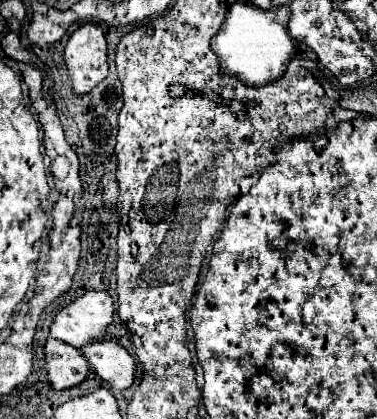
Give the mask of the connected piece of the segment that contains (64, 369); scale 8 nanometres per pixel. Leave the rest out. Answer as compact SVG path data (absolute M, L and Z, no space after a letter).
M47 338L45 362L47 362L49 382L55 390L73 388L81 384L89 374L89 364L83 352L55 338Z

